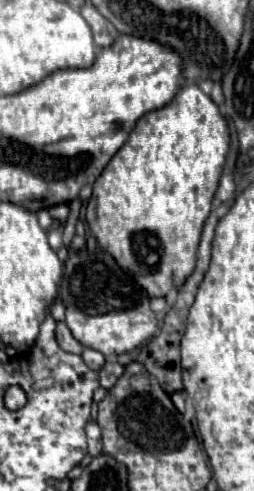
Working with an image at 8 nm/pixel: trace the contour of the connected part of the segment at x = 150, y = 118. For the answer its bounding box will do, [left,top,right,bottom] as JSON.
[86,85,228,297]

